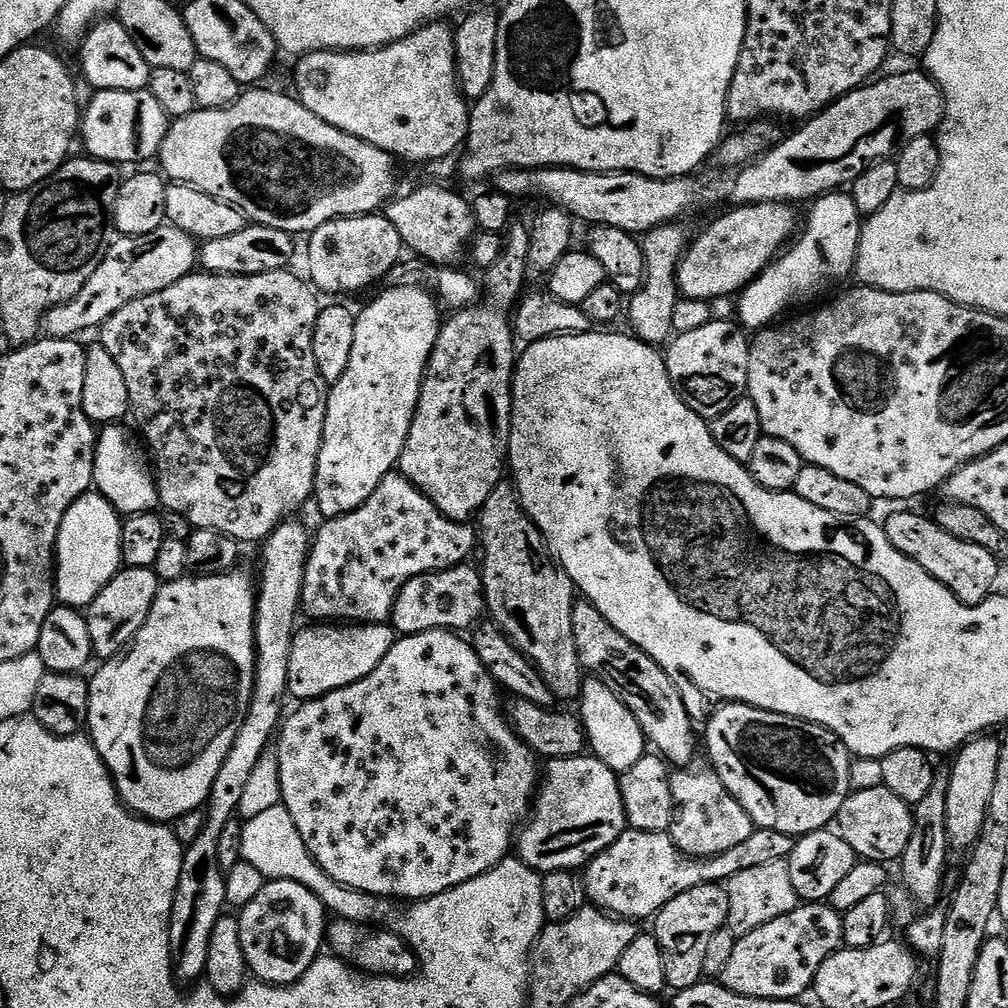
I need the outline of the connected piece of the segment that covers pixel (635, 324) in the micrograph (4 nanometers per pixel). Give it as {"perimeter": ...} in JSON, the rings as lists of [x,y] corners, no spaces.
{"perimeter":[[[683,223],[663,224],[643,233],[640,249],[644,255],[644,281],[640,289],[631,293],[626,304],[626,320],[633,328],[635,339],[653,346],[667,345],[673,335],[674,306],[678,299],[676,286],[676,267],[684,257],[684,249],[690,243],[690,235],[683,228]]]}

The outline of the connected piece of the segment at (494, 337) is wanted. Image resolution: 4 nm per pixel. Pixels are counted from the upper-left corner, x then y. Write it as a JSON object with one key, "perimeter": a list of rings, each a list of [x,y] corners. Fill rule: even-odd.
{"perimeter":[[[516,222],[504,236],[504,249],[498,262],[486,269],[484,280],[482,276],[483,295],[488,295],[492,304],[477,302],[471,308],[453,311],[449,315],[452,317],[449,320],[447,317],[440,325],[438,342],[424,375],[410,434],[400,455],[398,471],[452,520],[471,521],[506,476],[508,439],[512,429],[512,374],[518,359],[518,340],[514,335],[513,321],[504,311],[508,307],[509,311],[525,295],[524,284],[528,280],[526,258],[530,258],[530,231]]]}

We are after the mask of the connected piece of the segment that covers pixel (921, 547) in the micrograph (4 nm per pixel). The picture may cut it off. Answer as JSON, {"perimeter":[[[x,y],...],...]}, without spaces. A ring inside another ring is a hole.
{"perimeter":[[[892,512],[888,521],[883,521],[882,527],[886,538],[890,538],[890,542],[898,551],[918,562],[918,566],[922,566],[938,582],[942,582],[942,586],[946,586],[946,590],[954,593],[963,604],[980,604],[993,595],[995,588],[992,587],[1000,576],[1001,561],[994,554],[990,554],[990,550],[982,550],[982,546],[970,546],[970,542],[961,542],[958,538],[946,534],[946,530],[942,530],[942,526],[938,526],[935,519],[928,517],[927,520],[916,512]]]}

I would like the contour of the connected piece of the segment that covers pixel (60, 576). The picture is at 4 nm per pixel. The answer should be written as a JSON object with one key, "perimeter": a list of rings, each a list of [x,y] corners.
{"perimeter":[[[95,490],[88,491],[66,510],[56,543],[56,599],[63,607],[87,609],[88,604],[98,598],[106,582],[120,573],[124,563],[123,529],[121,513]]]}

